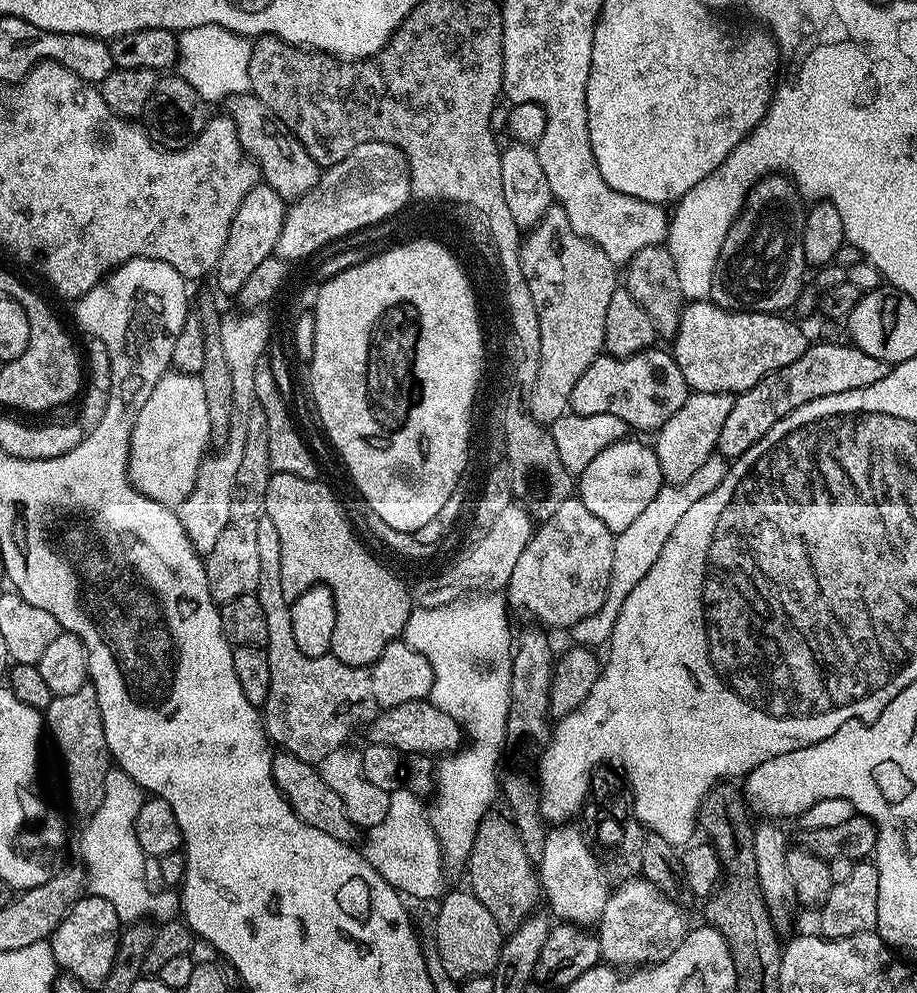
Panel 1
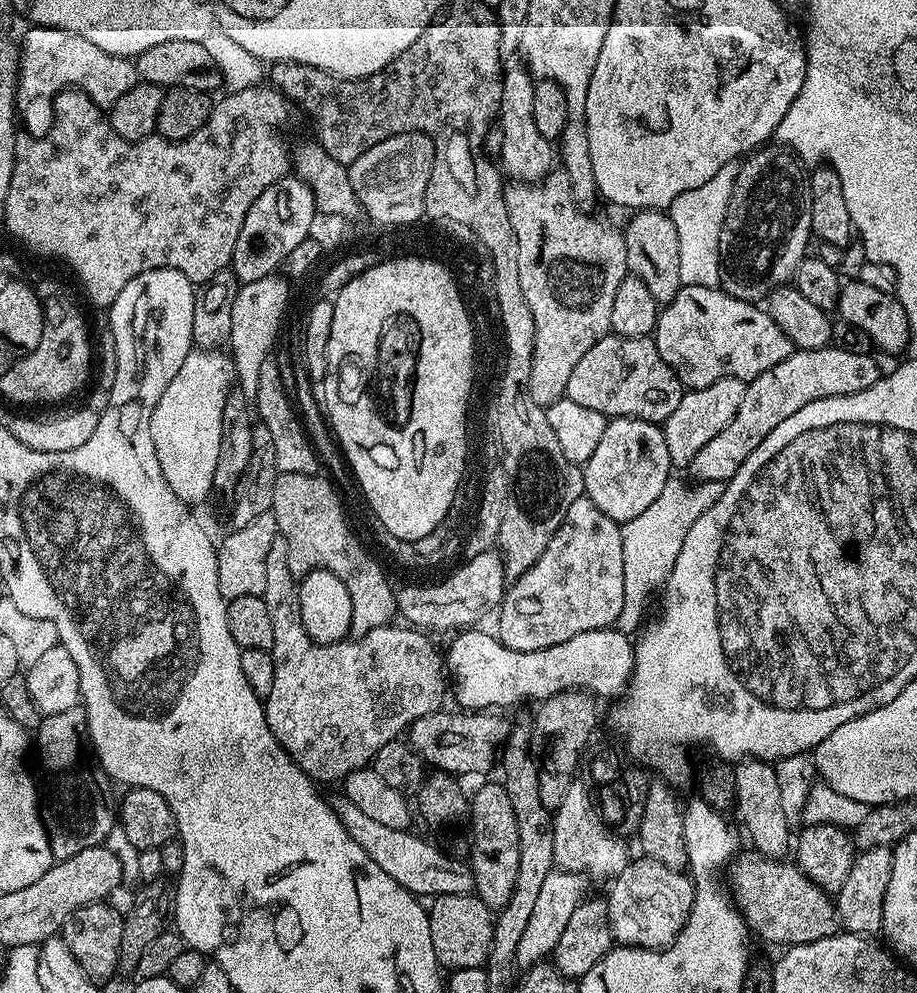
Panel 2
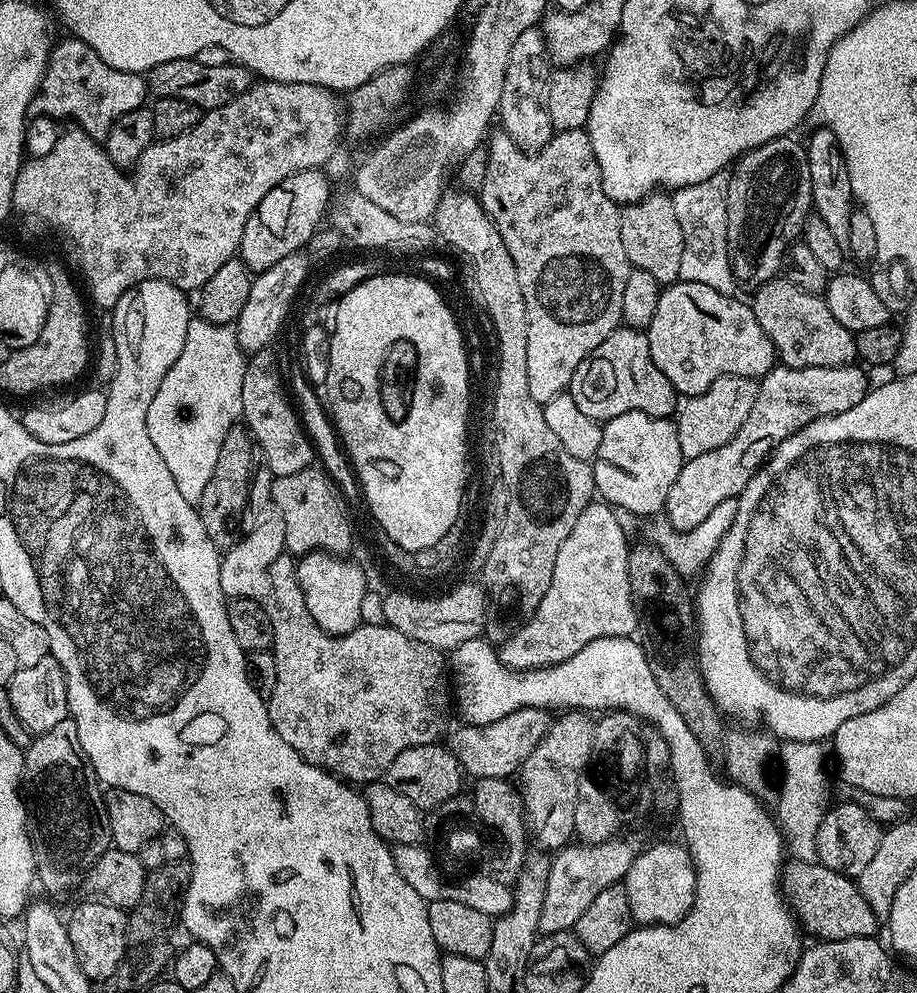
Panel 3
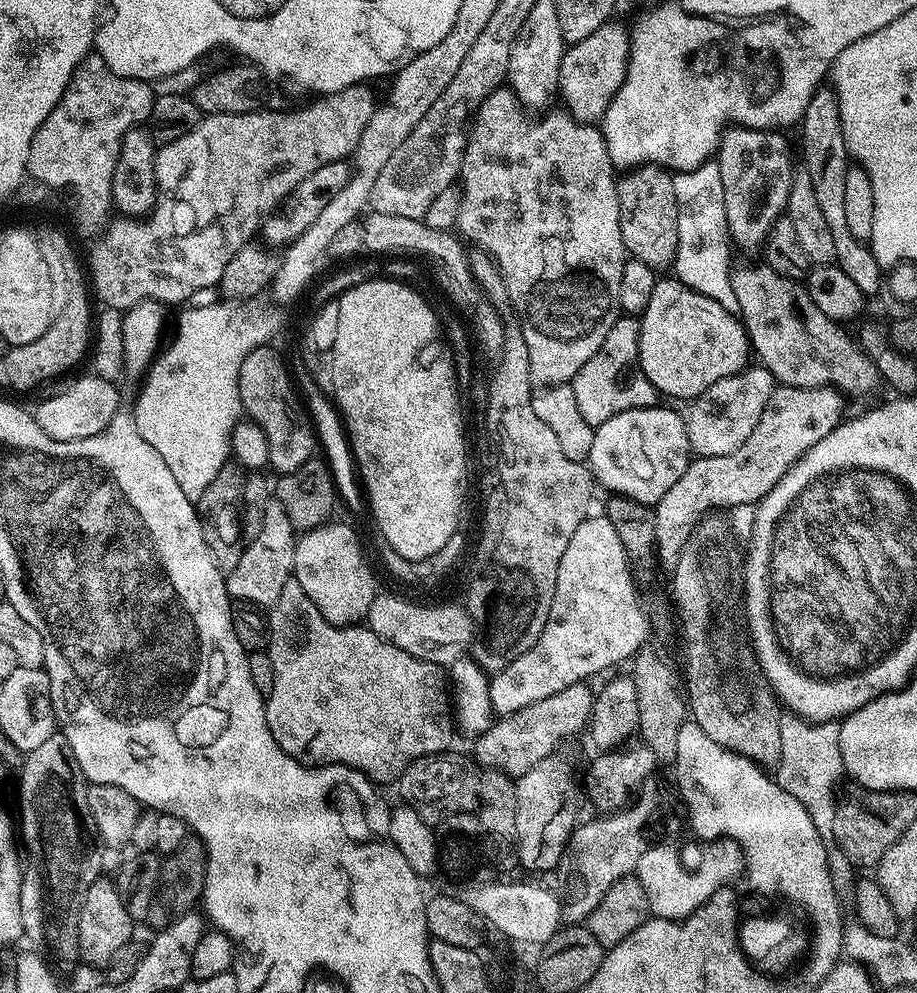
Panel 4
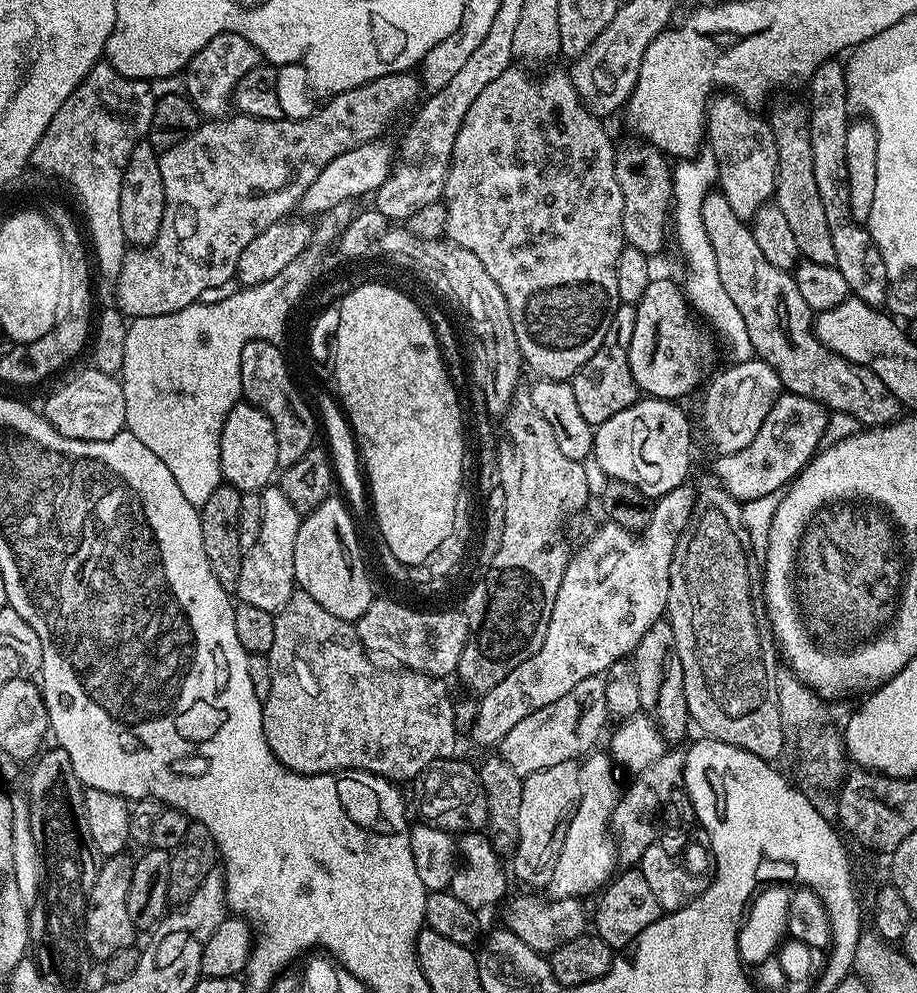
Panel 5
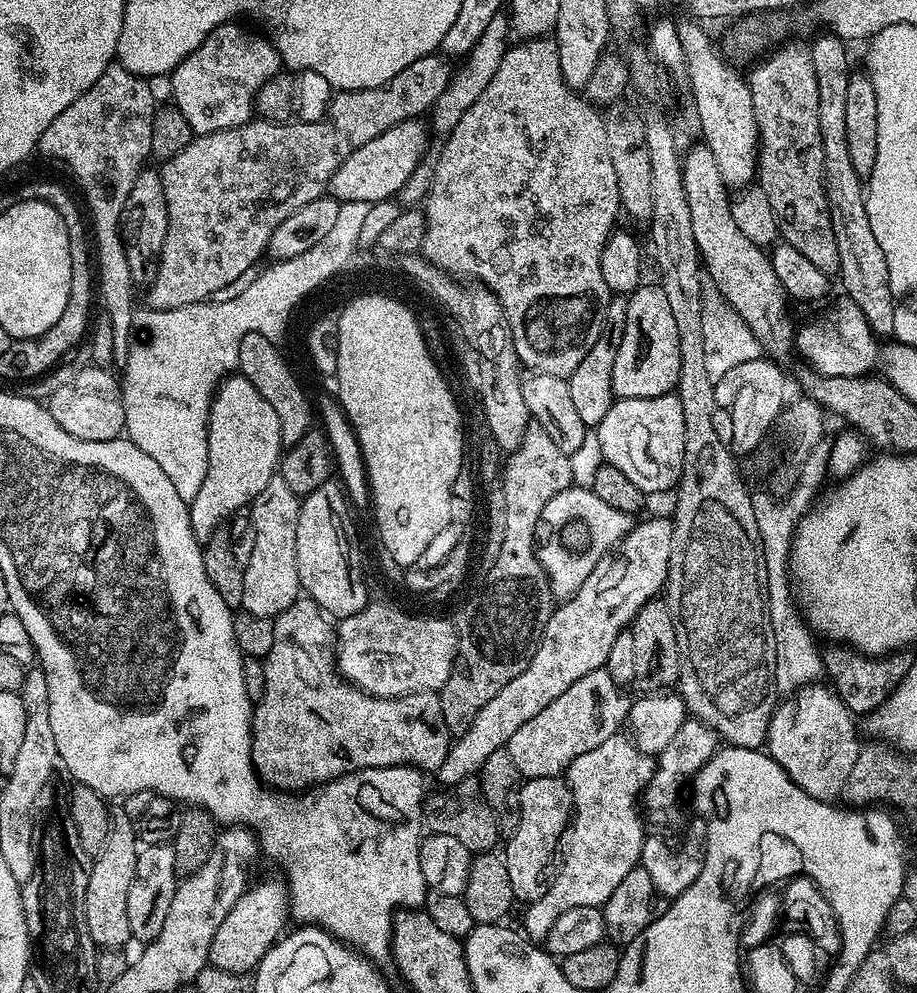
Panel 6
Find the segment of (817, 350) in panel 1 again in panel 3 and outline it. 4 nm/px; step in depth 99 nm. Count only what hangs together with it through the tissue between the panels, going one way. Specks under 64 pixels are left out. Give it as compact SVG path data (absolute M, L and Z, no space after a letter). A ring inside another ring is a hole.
M859 363L842 366L808 366L806 368L771 368L758 380L758 398L746 414L746 422L738 426L738 434L718 450L698 454L698 458L685 460L678 479L668 495L666 520L679 532L694 530L714 513L717 505L726 499L739 497L740 491L754 478L764 461L790 434L802 430L810 422L823 416L840 414L858 406L870 390L868 376Z

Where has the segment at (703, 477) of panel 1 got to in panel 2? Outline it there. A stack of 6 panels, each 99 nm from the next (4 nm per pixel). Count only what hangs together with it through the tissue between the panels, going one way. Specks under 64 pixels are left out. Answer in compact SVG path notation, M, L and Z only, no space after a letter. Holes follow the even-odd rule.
M669 479L645 513L621 525L624 602L627 607L644 603L654 589L657 591L667 581L689 527L724 492L723 481L701 481L698 485L686 486L676 479Z

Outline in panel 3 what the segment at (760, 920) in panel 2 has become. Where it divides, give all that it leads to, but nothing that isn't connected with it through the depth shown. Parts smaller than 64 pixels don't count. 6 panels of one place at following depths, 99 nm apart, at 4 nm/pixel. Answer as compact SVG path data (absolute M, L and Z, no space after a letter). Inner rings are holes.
M789 859L783 865L780 873L780 887L782 895L799 927L805 933L816 936L817 941L825 940L845 940L846 938L862 938L863 936L875 937L878 921L874 910L870 910L870 904L866 898L862 898L860 885L853 877L844 876L841 872L830 870L825 864L802 862L800 860Z

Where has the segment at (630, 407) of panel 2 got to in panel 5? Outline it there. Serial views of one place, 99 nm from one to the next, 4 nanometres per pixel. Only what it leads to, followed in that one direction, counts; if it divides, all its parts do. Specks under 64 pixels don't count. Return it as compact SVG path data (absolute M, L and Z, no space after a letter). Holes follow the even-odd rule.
M617 304L616 313L612 315L612 321L606 330L606 338L602 338L602 346L594 350L591 358L576 371L570 381L581 414L586 418L586 422L593 426L599 426L602 422L614 418L614 414L626 410L638 399L638 389L630 374L628 361L630 334L634 334L635 317L636 310L633 305Z

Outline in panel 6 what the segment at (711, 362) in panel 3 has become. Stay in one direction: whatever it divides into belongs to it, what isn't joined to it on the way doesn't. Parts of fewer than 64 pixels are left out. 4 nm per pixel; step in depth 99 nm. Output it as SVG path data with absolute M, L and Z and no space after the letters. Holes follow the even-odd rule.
M641 283L627 297L626 322L612 375L612 391L621 400L669 395L680 377L678 326L674 326L674 314L670 314L663 288L652 284Z

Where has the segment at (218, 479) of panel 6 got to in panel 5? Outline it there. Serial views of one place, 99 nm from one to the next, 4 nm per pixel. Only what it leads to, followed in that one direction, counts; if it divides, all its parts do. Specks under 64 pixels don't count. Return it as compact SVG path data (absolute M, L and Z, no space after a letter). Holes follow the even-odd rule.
M238 402L228 411L226 422L220 435L220 475L239 492L260 492L273 483L278 472L278 438L274 434L274 426L270 418L253 404Z

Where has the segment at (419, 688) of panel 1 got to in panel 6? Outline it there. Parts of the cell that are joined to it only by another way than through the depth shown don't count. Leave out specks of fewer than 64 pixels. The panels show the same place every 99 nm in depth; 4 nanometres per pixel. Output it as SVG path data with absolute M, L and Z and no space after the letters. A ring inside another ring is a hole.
M298 598L282 614L278 614L272 621L274 626L274 646L270 646L270 654L263 657L266 670L266 690L262 698L255 701L252 709L252 766L262 777L265 785L276 790L304 790L309 786L327 782L334 776L345 776L348 772L357 772L359 768L398 768L411 766L421 770L435 770L447 758L450 747L450 733L446 722L442 718L440 697L436 692L418 692L410 696L370 696L360 691L355 684L349 684L340 675L336 666L336 628L333 621L319 606L307 598Z

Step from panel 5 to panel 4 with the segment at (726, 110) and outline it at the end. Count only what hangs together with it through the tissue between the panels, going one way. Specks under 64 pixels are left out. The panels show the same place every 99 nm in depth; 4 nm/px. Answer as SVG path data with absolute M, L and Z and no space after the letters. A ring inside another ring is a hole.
M729 127L725 131L718 149L718 175L722 186L724 209L728 219L728 235L737 249L745 248L752 252L767 241L769 233L777 220L785 215L788 199L794 181L792 172L792 152L788 149L787 135L776 130L759 128Z

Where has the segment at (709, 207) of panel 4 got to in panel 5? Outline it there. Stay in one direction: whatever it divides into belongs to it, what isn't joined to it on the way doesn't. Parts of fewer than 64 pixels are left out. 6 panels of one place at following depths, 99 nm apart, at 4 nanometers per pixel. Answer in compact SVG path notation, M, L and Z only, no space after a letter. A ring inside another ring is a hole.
M684 158L680 165L672 168L672 190L674 193L674 240L680 243L684 251L684 260L688 263L688 288L686 299L693 309L696 308L709 320L707 323L713 329L724 335L729 344L728 352L733 361L753 359L750 333L746 330L746 321L742 319L738 306L722 290L722 281L718 278L718 260L714 254L714 246L710 246L710 238L706 238L706 230L702 226L702 202L713 191L718 180L718 162L711 158ZM677 224L677 228L676 228ZM712 324L713 325L712 325Z

